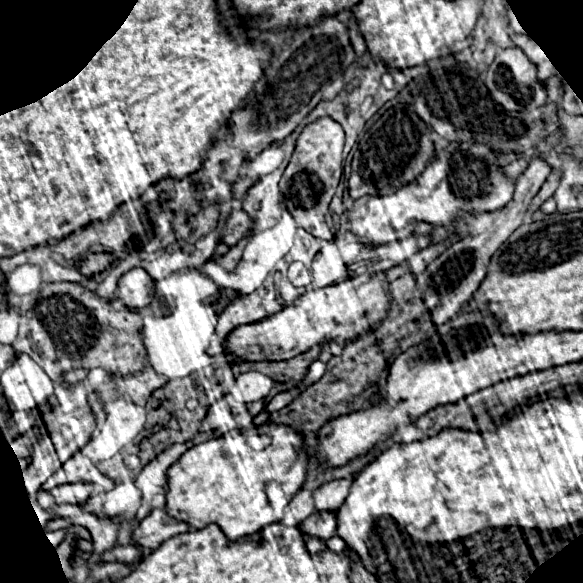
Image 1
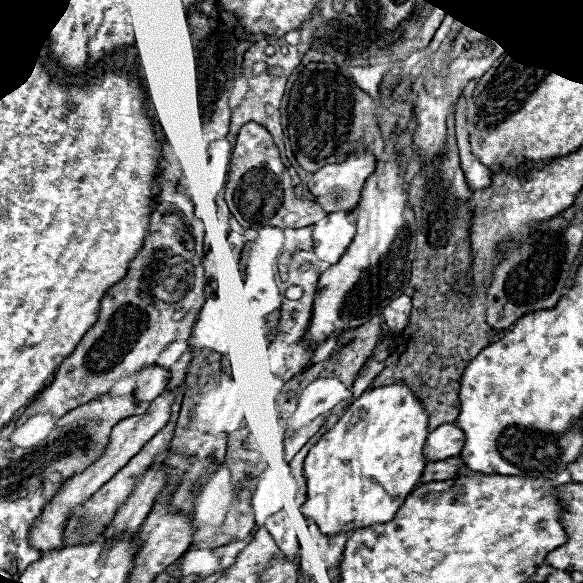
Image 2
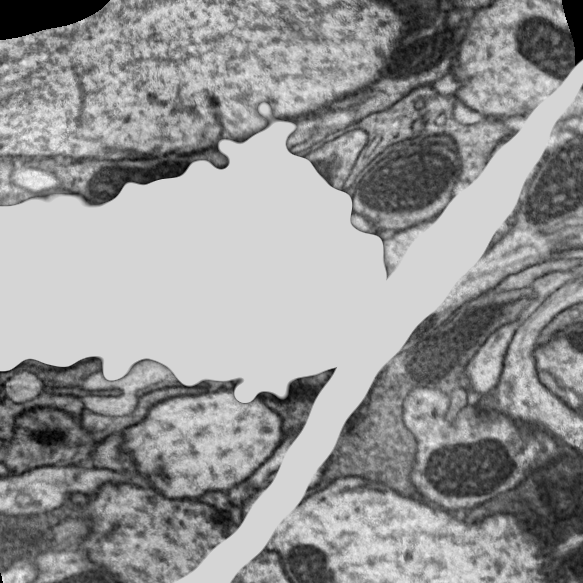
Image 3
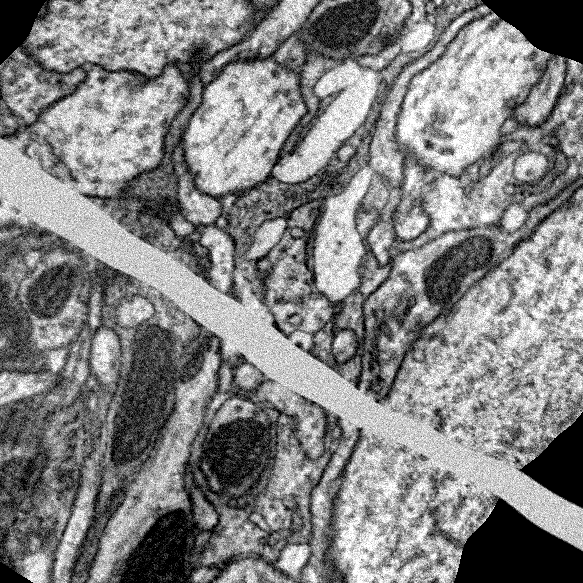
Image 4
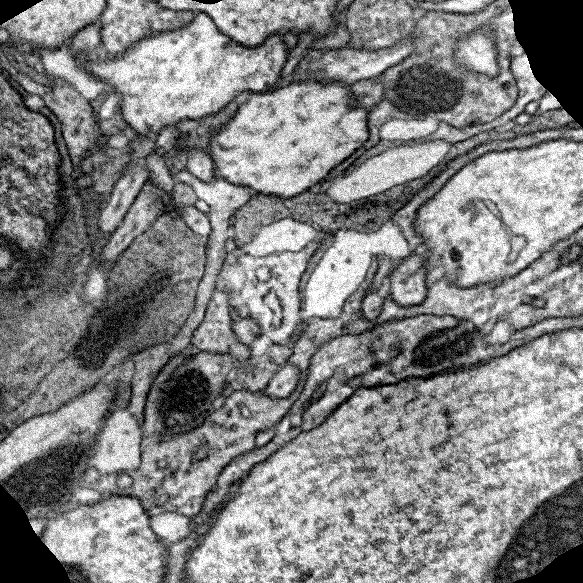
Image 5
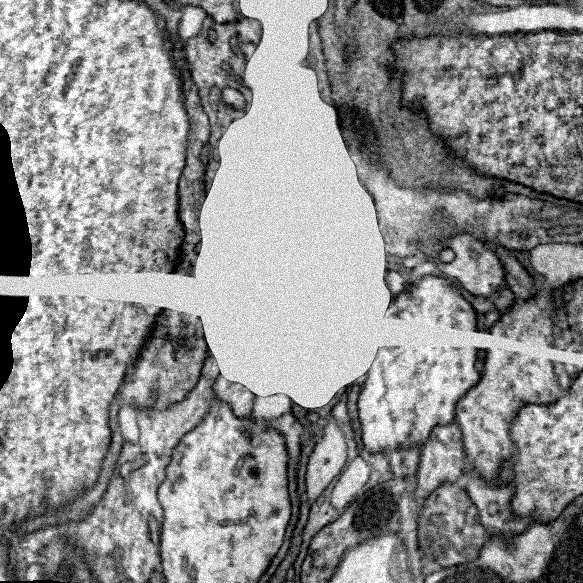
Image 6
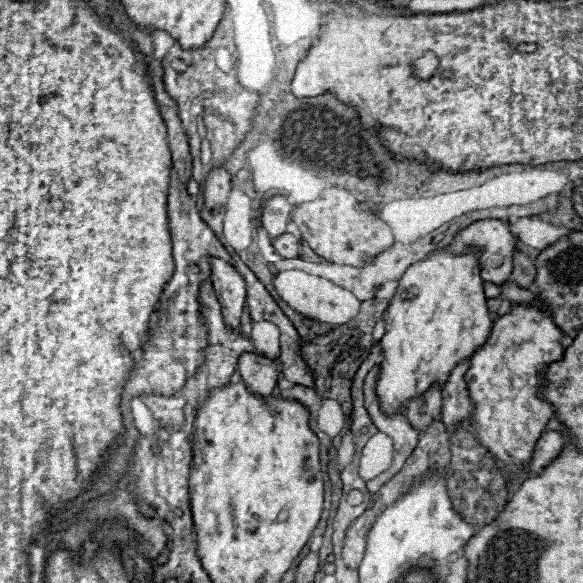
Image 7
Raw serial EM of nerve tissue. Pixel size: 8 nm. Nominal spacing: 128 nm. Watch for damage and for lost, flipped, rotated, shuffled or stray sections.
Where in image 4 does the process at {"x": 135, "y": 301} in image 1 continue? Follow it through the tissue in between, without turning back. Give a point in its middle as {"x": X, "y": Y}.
{"x": 407, "y": 224}

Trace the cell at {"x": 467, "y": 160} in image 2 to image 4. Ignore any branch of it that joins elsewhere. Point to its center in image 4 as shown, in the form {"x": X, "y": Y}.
{"x": 104, "y": 358}

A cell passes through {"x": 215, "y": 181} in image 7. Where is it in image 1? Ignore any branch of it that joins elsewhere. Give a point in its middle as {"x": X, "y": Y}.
{"x": 240, "y": 225}

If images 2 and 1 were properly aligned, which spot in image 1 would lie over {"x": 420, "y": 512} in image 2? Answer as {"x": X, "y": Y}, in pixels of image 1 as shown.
{"x": 272, "y": 546}

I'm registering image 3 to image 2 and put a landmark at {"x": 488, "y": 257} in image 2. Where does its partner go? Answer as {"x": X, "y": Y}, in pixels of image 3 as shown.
{"x": 437, "y": 419}

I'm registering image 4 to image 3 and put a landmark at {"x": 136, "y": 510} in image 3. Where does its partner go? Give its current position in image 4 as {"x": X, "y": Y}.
{"x": 244, "y": 14}

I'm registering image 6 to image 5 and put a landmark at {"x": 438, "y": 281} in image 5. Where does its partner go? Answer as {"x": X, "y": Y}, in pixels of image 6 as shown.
{"x": 208, "y": 429}

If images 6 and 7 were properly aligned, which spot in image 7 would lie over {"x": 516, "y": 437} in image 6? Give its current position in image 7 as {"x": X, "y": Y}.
{"x": 533, "y": 395}

